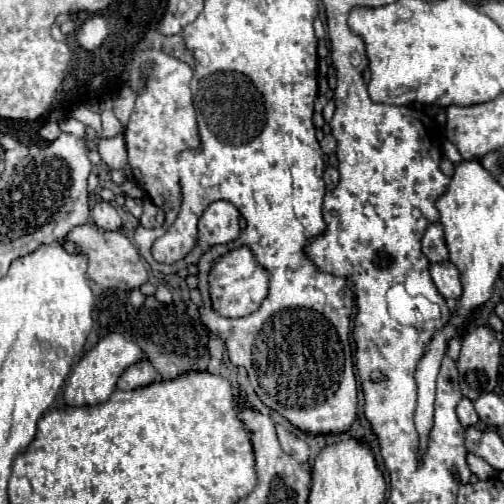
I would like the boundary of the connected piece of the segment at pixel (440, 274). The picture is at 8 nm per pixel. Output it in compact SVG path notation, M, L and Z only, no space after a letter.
M445 261L445 263L433 263L429 267L431 271L431 277L439 289L439 293L445 297L445 299L459 299L461 293L463 293L463 285L461 285L461 275L459 275L459 269L451 263L451 261Z

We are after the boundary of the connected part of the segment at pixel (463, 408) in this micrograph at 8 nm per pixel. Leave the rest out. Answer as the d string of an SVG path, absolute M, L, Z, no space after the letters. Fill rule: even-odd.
M463 397L457 405L457 417L461 421L463 427L469 427L469 425L477 425L479 423L479 415L473 407L473 401L469 401L467 397Z

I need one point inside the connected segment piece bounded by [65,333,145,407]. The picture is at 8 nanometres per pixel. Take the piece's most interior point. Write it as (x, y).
(93, 379)

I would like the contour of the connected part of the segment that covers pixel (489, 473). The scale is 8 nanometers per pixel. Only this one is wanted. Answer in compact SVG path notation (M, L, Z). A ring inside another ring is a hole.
M469 453L467 459L469 459L469 461L467 461L467 463L469 463L469 469L479 480L495 478L499 475L499 472L493 469L491 465L487 465L481 457L475 457L475 455Z

